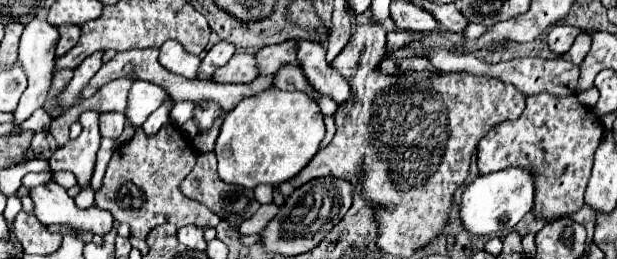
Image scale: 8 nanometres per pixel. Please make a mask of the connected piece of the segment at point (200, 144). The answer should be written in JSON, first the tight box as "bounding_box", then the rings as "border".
{"bounding_box":[194,113,226,153],"border":[[[222,113],[220,119],[216,119],[214,127],[212,127],[208,133],[198,133],[198,135],[196,135],[194,147],[196,147],[200,153],[208,153],[208,151],[214,149],[214,143],[216,143],[216,137],[218,137],[218,133],[220,133],[220,125],[222,125],[222,117],[224,117],[224,115],[226,115],[226,113]]]}

